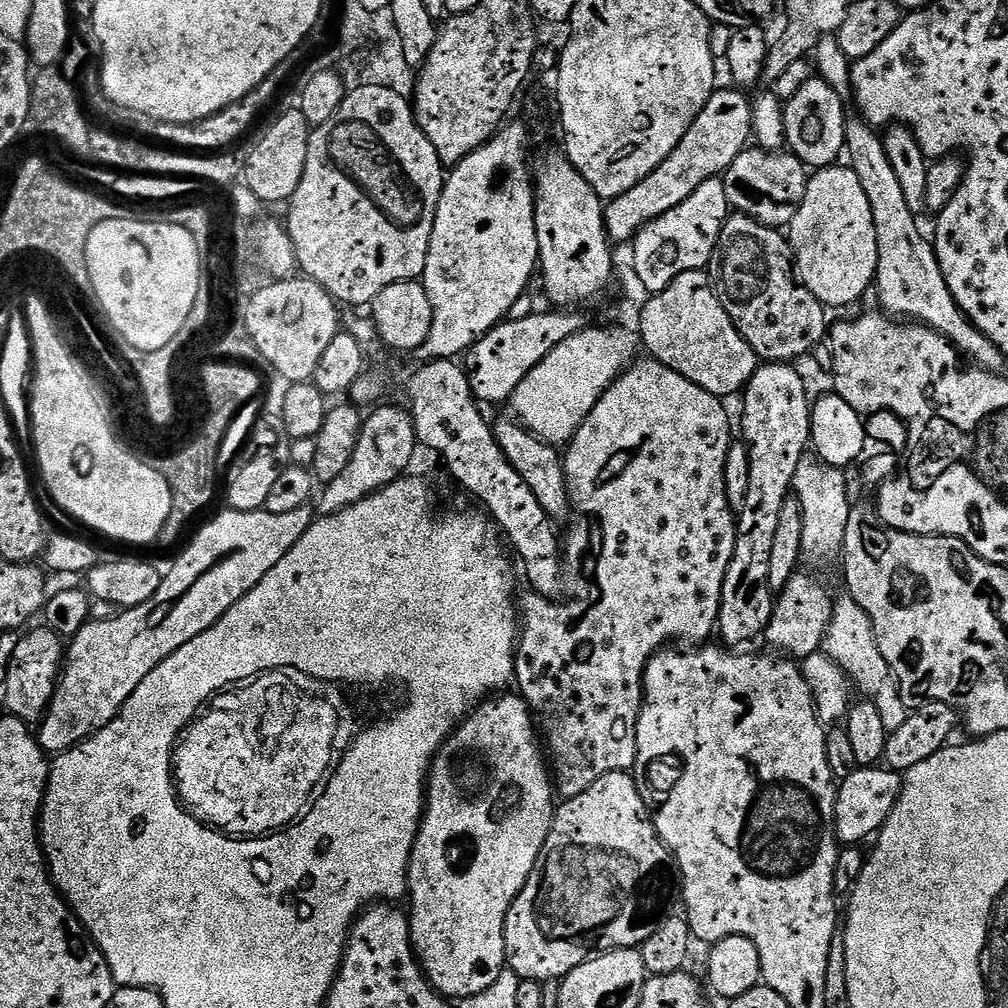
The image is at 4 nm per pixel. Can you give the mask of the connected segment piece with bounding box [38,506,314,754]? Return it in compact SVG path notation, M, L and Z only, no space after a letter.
M305 506L298 510L290 510L290 514L270 514L266 510L258 512L234 512L224 510L221 516L213 518L209 524L200 528L200 533L188 544L188 549L172 564L169 572L163 573L158 594L150 598L150 602L142 602L142 606L125 608L119 614L112 614L109 620L93 618L88 621L78 634L71 637L70 647L66 652L66 667L56 685L56 692L52 695L52 703L49 704L47 712L44 713L42 723L38 728L38 739L44 751L49 754L59 754L75 744L80 744L90 736L95 736L100 729L115 718L122 710L124 703L142 686L146 674L154 670L174 650L186 646L198 634L210 630L226 610L244 597L251 588L258 586L262 578L310 530L314 512L311 507Z

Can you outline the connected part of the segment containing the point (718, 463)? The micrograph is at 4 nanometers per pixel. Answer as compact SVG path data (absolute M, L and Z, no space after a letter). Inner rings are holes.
M651 358L637 359L635 362L629 363L625 371L620 373L618 379L606 389L602 394L602 398L594 406L594 410L590 410L590 414L586 418L586 422L582 422L582 426L574 434L574 438L569 440L566 445L566 451L563 453L564 473L566 474L566 482L568 483L568 496L574 505L574 517L576 521L572 524L572 533L568 536L568 544L566 540L566 556L569 560L580 560L580 580L584 584L596 584L593 588L584 588L580 592L580 596L573 598L569 604L562 604L555 599L548 599L540 596L533 590L526 591L523 597L521 595L518 600L518 623L521 627L518 637L518 651L516 654L516 674L514 684L519 695L523 696L529 708L532 709L532 715L538 721L539 731L542 733L543 743L546 745L547 755L550 757L550 772L554 777L554 788L557 793L561 792L561 797L567 798L582 794L582 790L590 790L590 786L594 786L594 782L598 782L598 778L602 778L611 772L628 772L635 769L636 766L636 727L638 726L638 718L640 717L640 705L644 702L644 671L648 669L648 661L661 651L665 646L671 645L673 642L680 642L680 639L688 640L684 642L704 642L708 635L715 633L718 628L720 618L720 603L722 602L722 582L726 582L726 570L730 566L730 558L734 558L734 546L736 545L736 525L738 523L737 513L730 506L730 502L726 498L726 478L724 471L726 470L726 454L730 450L730 446L734 442L732 436L732 420L728 417L728 412L724 409L725 401L721 397L710 394L706 390L702 390L702 386L698 386L694 382L687 380L682 374L678 374L674 370L670 370L662 362Z

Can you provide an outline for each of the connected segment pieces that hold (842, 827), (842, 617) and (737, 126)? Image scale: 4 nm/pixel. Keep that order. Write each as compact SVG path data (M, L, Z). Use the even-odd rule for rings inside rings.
M887 766L857 767L850 778L839 781L836 789L836 837L841 845L860 846L867 836L875 837L890 818L903 788L901 773Z
M850 598L843 599L832 604L832 621L828 627L828 636L824 639L823 650L810 654L802 661L806 686L810 686L810 694L816 703L816 715L825 726L839 725L847 717L848 710L854 703L849 676L856 683L857 690L864 692L860 694L874 698L886 730L893 732L908 717L910 708L909 705L904 705L907 704L906 697L900 693L900 687L896 684L886 658L882 658L882 650L878 650L874 626L866 610L862 610L862 606L858 606L858 602Z
M735 87L724 88L713 92L702 106L698 118L686 130L682 142L670 150L670 154L660 163L638 186L626 190L626 194L618 194L618 198L607 201L604 205L604 225L608 231L609 241L617 245L627 245L635 240L636 235L652 220L662 214L674 210L674 206L682 206L698 186L707 180L723 177L734 158L749 147L752 134L752 105ZM617 240L617 241L616 241Z

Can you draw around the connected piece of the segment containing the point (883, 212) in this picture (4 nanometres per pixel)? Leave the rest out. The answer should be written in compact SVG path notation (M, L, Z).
M864 118L849 119L844 125L844 142L847 155L852 155L850 166L858 174L858 182L862 182L862 190L866 190L874 214L880 255L874 292L880 295L879 307L893 318L911 318L942 333L965 357L973 356L980 363L977 365L985 369L1003 369L1006 357L1002 350L995 348L954 302L954 294L950 294L946 286L933 241L924 237L916 221L919 220L917 213L910 210L910 202L906 202L906 193L894 174L894 166L890 166L890 158L886 158L881 133Z

